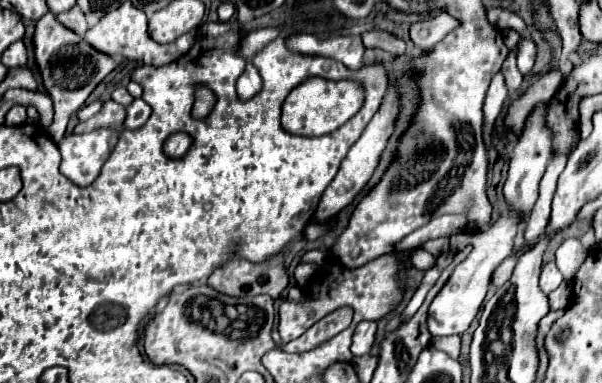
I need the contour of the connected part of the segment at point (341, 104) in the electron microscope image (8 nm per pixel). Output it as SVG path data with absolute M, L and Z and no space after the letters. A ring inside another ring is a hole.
M305 78L283 102L281 126L297 136L323 136L340 128L363 104L363 90L349 80Z

